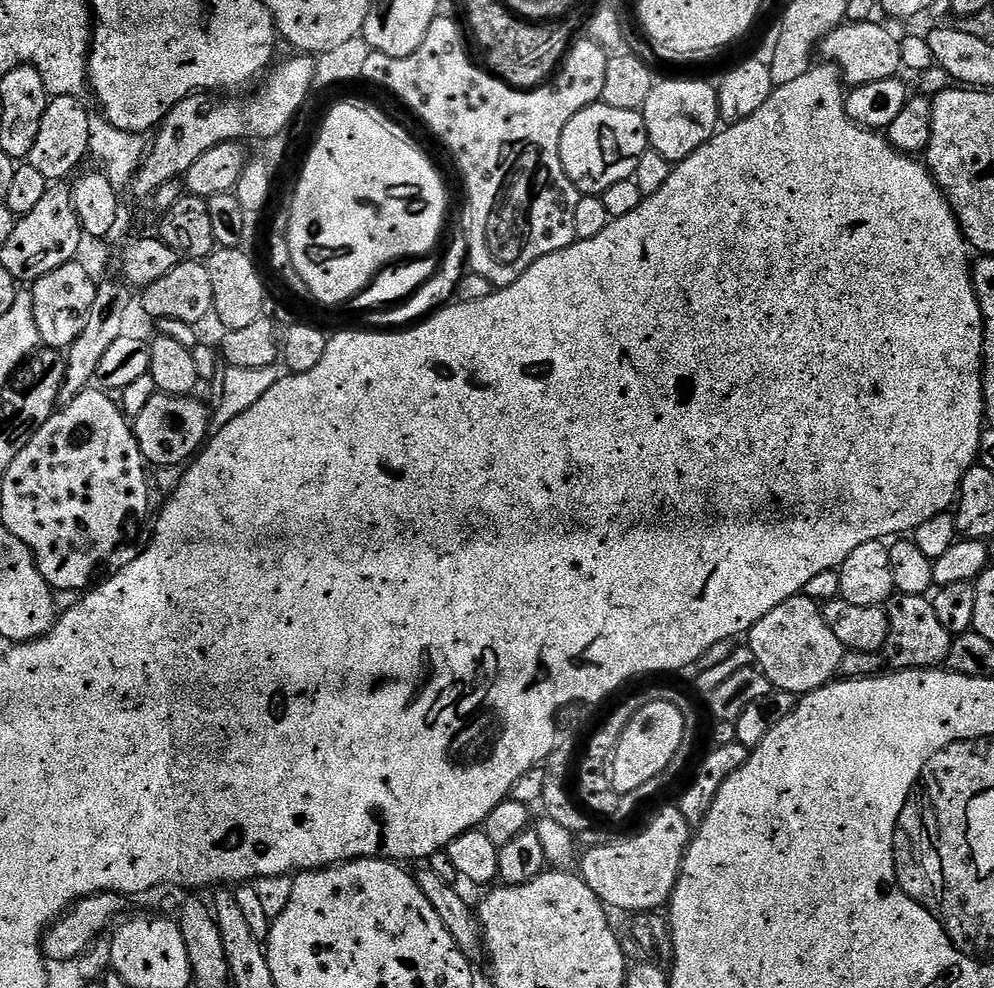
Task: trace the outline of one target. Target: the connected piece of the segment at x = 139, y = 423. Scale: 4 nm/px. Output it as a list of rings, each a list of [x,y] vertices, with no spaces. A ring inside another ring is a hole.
[[[157,392],[150,402],[146,402],[142,414],[134,417],[136,441],[149,465],[157,464],[160,468],[172,468],[175,464],[184,466],[204,447],[210,436],[210,408],[196,398],[192,394],[171,396]]]

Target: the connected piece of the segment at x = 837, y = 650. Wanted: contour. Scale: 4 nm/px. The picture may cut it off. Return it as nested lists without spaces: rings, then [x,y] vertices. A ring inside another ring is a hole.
[[[803,594],[791,596],[782,606],[774,606],[747,633],[747,640],[757,660],[753,661],[770,678],[773,689],[797,694],[807,694],[833,683],[846,651],[842,642],[834,638],[830,626],[826,626],[821,605]]]

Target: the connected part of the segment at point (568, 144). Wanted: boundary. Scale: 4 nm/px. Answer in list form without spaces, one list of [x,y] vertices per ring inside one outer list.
[[[597,102],[574,114],[566,122],[560,139],[560,161],[576,189],[586,196],[600,196],[614,182],[635,177],[638,162],[649,148],[643,111],[614,110],[614,106]]]

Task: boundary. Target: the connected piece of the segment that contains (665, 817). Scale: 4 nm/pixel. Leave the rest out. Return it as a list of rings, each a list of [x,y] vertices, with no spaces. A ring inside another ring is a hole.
[[[679,807],[664,808],[637,836],[629,840],[616,838],[610,845],[587,849],[585,856],[579,857],[578,874],[609,909],[631,914],[655,913],[672,899],[693,835],[693,825],[682,818]]]

